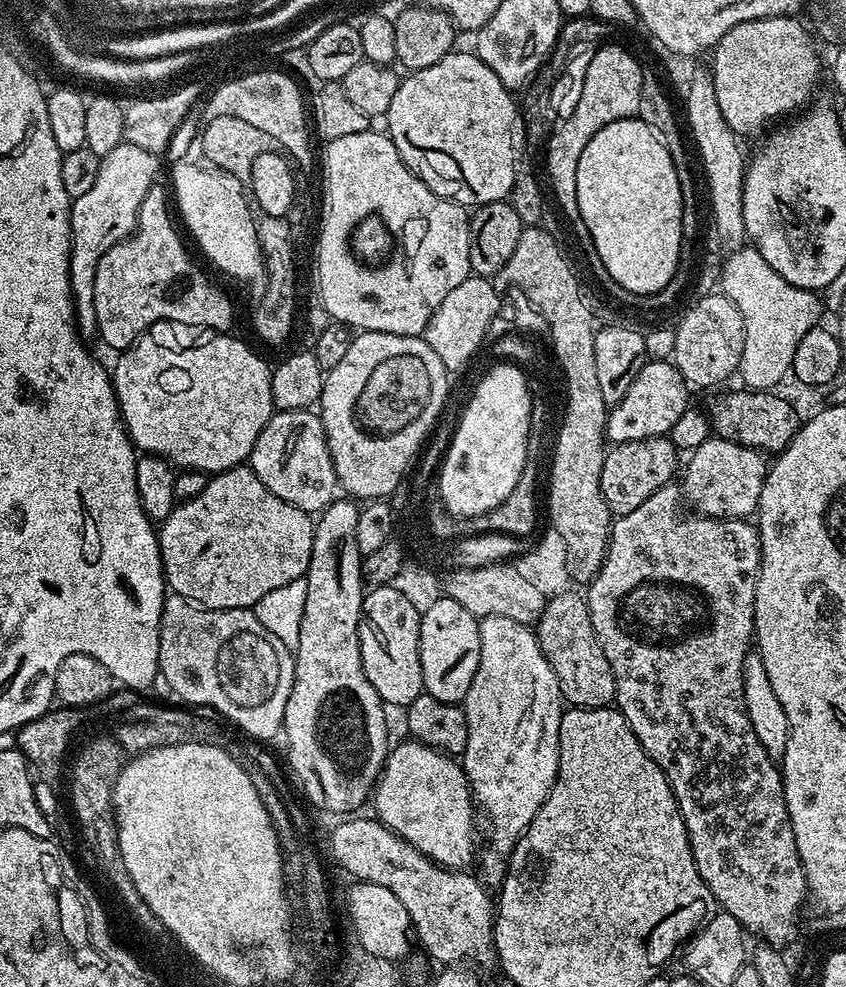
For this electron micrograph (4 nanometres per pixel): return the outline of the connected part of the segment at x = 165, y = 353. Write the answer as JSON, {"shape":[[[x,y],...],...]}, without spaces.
{"shape":[[[236,334],[213,335],[213,340],[197,348],[175,348],[152,335],[139,336],[131,348],[123,349],[116,369],[110,372],[120,418],[133,445],[141,453],[161,456],[180,470],[215,474],[241,467],[251,457],[254,442],[258,442],[258,434],[262,434],[274,411],[270,364]]]}

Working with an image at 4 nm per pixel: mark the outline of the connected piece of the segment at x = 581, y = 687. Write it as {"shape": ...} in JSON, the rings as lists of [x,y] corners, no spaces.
{"shape":[[[560,592],[553,600],[551,597],[534,625],[534,631],[546,662],[550,662],[550,670],[554,670],[554,678],[558,678],[560,695],[571,707],[607,708],[615,701],[616,679],[594,634],[588,601],[583,595]]]}

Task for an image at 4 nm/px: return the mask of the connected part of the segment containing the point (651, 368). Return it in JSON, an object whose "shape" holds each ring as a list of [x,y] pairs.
{"shape":[[[648,360],[638,370],[638,378],[630,382],[630,390],[626,390],[626,398],[611,405],[606,425],[606,436],[612,444],[622,442],[638,442],[638,438],[654,438],[668,436],[674,422],[682,418],[684,412],[689,411],[688,392],[690,386],[682,378],[675,364],[667,361]]]}

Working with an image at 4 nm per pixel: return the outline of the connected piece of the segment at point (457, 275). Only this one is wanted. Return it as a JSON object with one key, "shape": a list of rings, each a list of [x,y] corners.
{"shape":[[[370,131],[346,134],[346,138],[334,138],[327,141],[323,147],[324,164],[322,164],[322,170],[326,174],[326,223],[324,223],[324,240],[318,242],[318,286],[326,301],[323,311],[327,315],[332,315],[329,317],[333,321],[352,330],[389,332],[399,336],[420,336],[424,327],[430,322],[434,310],[438,310],[438,306],[442,306],[442,298],[446,298],[446,294],[450,294],[450,290],[454,290],[454,286],[466,282],[466,278],[473,275],[470,266],[469,209],[452,200],[444,200],[429,190],[402,162],[394,142],[388,135]]]}

